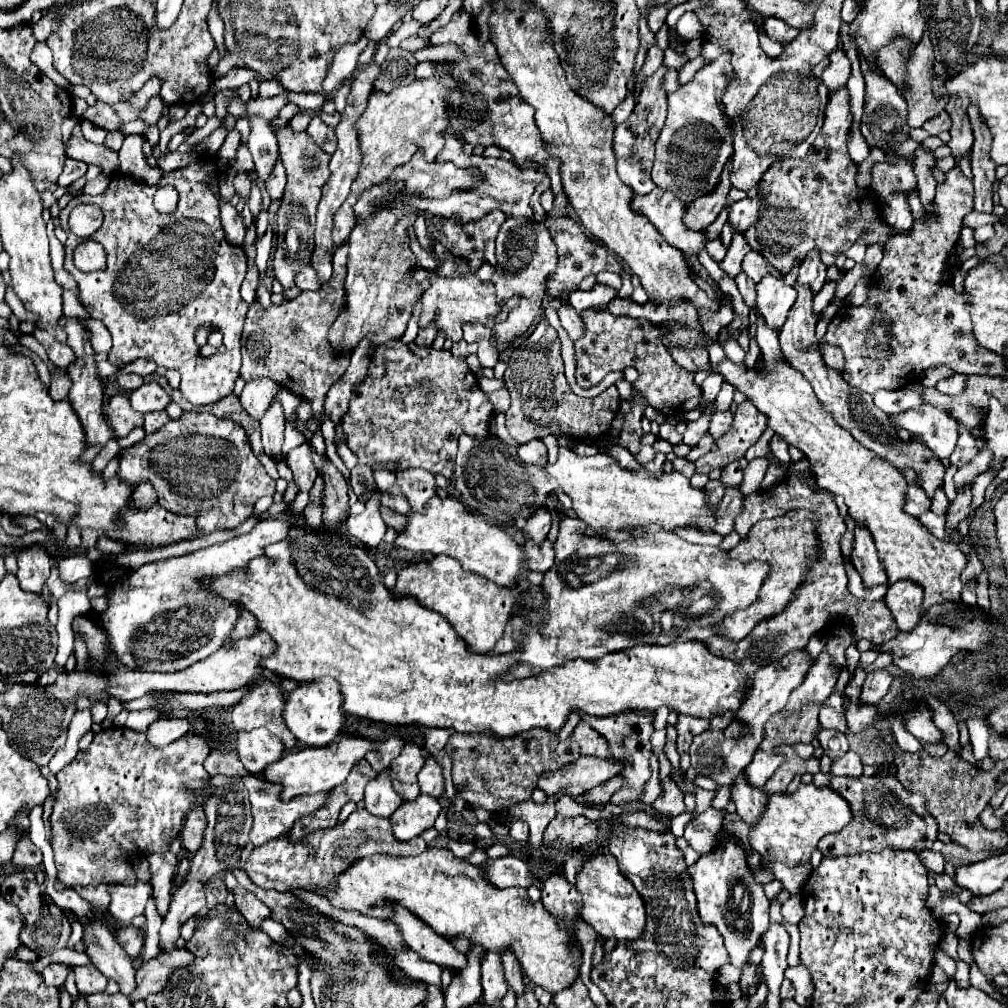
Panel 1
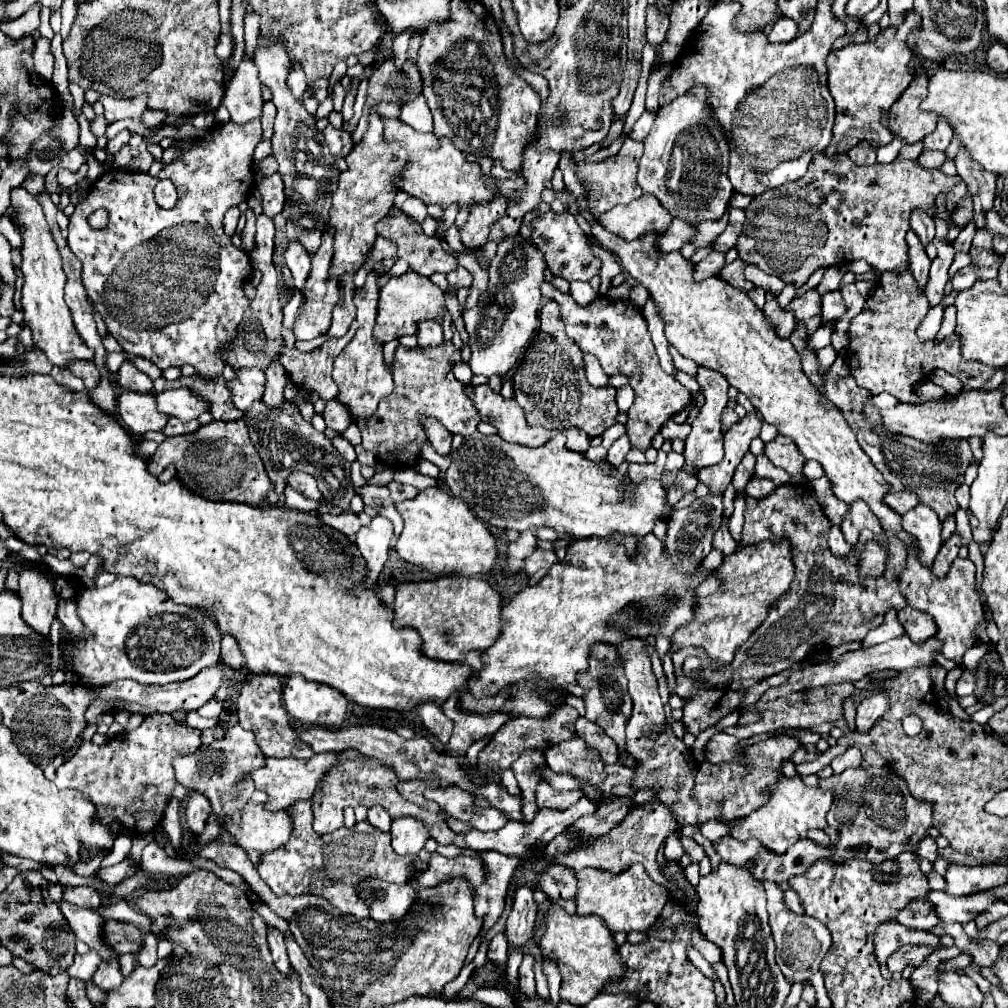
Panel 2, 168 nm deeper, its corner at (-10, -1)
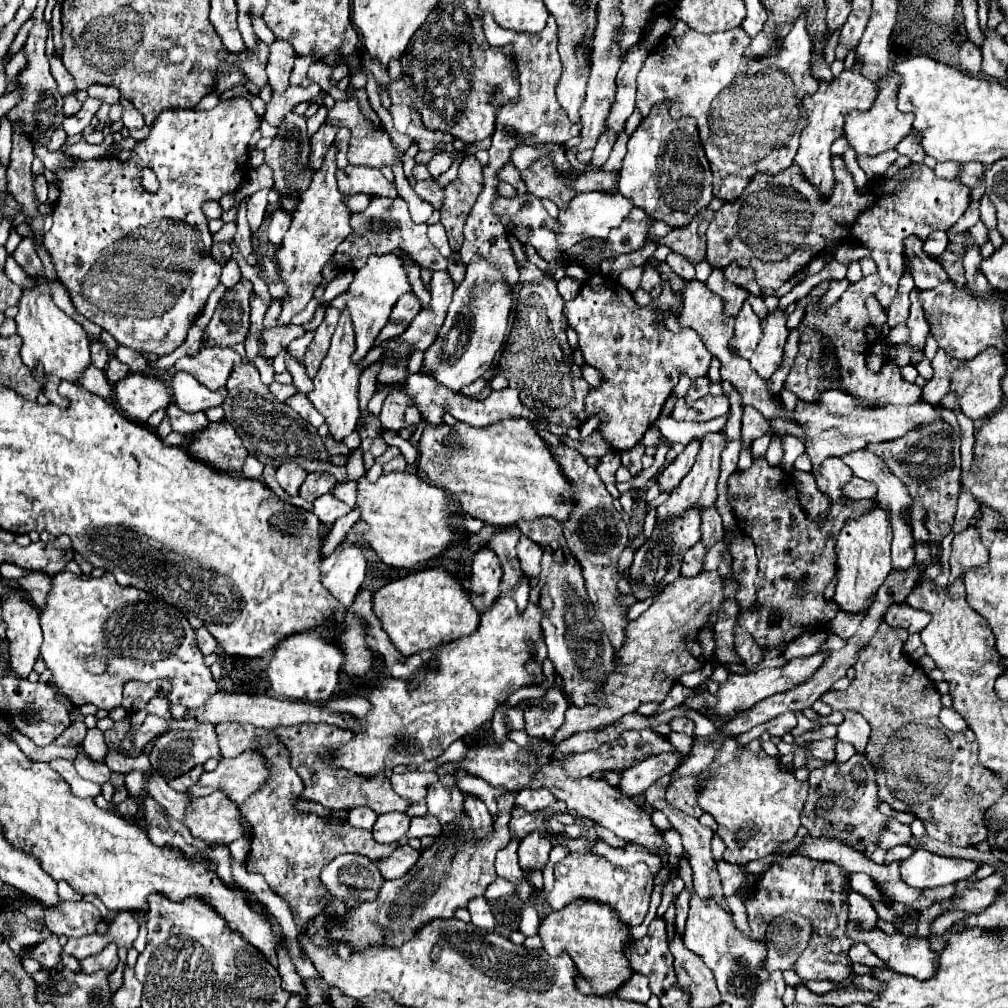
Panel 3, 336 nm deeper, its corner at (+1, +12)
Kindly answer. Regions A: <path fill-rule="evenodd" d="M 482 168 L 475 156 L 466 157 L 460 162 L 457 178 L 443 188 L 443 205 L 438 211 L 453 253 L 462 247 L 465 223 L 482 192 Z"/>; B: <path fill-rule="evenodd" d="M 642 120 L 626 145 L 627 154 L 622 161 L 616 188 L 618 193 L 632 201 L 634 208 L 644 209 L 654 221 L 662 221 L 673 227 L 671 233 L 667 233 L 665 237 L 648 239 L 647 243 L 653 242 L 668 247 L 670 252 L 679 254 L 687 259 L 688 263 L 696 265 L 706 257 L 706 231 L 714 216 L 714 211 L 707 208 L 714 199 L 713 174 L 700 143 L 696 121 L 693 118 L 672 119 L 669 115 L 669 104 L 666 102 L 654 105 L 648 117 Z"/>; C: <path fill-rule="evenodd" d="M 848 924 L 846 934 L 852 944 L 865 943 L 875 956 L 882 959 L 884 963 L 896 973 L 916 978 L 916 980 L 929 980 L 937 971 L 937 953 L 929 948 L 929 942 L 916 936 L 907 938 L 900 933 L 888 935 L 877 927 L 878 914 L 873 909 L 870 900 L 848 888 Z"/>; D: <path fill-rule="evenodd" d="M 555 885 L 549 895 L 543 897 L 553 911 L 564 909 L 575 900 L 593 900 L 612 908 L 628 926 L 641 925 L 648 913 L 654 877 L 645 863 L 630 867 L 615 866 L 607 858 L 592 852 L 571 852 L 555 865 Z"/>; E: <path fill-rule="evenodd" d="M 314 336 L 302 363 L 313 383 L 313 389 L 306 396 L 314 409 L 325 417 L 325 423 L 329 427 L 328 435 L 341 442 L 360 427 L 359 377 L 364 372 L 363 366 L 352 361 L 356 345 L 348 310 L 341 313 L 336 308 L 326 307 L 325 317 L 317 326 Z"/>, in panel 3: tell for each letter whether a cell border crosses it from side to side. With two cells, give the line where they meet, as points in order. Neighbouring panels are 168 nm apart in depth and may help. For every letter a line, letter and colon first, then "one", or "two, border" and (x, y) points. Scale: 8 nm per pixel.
A: one
B: two, border (706, 208), (702, 208), (683, 227), (673, 228)
C: two, border (848, 920), (851, 919), (862, 930), (876, 927)
D: one
E: two, border (341, 313), (330, 336), (328, 348), (318, 364), (318, 369), (312, 379)

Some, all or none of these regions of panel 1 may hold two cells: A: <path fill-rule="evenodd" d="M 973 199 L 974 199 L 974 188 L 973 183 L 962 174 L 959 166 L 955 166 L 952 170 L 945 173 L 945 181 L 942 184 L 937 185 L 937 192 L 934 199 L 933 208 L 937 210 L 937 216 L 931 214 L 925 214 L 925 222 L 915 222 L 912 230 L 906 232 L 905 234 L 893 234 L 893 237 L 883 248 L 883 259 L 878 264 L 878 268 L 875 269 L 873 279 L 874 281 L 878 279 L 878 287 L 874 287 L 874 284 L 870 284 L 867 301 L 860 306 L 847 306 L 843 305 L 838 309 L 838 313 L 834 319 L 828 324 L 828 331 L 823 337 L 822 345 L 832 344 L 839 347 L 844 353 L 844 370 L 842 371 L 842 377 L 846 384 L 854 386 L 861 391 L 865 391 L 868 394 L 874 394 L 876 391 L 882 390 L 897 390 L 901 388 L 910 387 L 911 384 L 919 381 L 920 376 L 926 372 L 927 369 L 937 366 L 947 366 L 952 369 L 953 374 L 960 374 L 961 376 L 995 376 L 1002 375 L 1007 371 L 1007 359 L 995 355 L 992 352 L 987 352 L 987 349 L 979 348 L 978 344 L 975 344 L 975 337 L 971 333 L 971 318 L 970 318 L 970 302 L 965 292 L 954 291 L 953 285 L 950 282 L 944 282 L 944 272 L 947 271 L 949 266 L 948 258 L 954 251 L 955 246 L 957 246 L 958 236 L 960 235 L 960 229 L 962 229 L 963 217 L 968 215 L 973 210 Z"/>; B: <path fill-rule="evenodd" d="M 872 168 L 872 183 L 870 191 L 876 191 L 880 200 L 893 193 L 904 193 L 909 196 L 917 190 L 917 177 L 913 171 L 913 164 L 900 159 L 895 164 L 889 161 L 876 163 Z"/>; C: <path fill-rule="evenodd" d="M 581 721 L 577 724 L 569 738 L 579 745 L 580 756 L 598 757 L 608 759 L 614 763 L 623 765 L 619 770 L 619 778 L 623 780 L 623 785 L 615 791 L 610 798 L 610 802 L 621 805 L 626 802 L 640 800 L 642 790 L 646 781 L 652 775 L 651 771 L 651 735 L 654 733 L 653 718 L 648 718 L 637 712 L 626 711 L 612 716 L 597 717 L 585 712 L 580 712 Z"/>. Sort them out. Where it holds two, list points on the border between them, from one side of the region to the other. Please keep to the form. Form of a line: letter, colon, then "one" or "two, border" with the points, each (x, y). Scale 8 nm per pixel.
A: one
B: one
C: two, border (581, 721), (585, 721), (605, 738), (611, 757)

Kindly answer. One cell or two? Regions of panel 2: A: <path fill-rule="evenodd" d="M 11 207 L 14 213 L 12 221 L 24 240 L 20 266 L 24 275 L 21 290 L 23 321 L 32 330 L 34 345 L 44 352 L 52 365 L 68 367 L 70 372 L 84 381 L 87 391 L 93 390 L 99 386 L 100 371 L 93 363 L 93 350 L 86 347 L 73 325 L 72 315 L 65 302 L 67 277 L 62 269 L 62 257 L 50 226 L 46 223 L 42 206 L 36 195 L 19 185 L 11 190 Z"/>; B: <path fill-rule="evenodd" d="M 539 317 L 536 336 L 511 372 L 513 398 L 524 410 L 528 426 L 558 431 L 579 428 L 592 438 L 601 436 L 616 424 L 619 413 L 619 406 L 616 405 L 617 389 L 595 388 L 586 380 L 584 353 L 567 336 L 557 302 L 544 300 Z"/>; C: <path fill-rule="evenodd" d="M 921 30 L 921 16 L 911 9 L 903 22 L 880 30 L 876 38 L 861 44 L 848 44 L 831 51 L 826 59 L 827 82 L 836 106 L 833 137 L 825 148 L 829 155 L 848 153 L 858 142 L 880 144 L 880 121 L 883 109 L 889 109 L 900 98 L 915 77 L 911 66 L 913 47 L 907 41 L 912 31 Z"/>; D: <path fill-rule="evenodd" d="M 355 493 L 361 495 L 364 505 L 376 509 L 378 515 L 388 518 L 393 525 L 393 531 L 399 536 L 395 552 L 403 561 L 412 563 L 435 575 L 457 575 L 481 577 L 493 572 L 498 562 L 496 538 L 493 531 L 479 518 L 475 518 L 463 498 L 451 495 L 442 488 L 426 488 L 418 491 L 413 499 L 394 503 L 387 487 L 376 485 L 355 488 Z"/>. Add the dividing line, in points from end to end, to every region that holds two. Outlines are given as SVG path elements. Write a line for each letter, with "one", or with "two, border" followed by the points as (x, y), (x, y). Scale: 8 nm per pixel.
A: two, border (92, 361), (75, 359), (70, 360), (66, 364), (67, 366)
B: one
C: one
D: two, border (395, 503), (395, 508), (403, 520), (399, 535)

